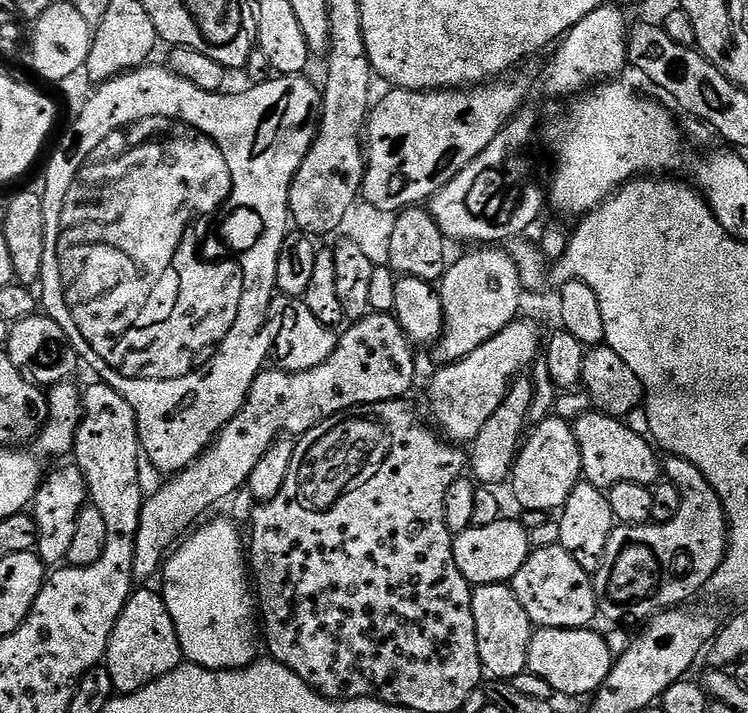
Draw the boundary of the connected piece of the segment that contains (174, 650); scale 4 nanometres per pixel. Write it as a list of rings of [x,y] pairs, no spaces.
[[[133,591],[118,618],[108,643],[106,667],[112,679],[113,689],[121,696],[142,690],[156,680],[161,680],[182,663],[180,635],[174,630],[172,612],[166,610],[166,602],[159,591]]]

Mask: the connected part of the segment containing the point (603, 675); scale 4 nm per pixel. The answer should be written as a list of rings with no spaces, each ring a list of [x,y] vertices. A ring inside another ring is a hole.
[[[591,627],[536,628],[528,651],[527,671],[548,682],[560,696],[591,697],[606,682],[614,663],[611,646],[592,631]]]

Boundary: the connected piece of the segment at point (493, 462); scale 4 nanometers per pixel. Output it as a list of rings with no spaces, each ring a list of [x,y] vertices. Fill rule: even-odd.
[[[517,378],[511,381],[506,398],[486,426],[482,426],[482,434],[470,445],[470,472],[475,483],[480,486],[500,486],[512,475],[512,467],[516,465],[517,455],[526,436],[524,422],[531,414],[531,404],[534,398],[534,388],[531,379]],[[472,451],[472,452],[471,452]],[[476,475],[476,476],[475,476]]]

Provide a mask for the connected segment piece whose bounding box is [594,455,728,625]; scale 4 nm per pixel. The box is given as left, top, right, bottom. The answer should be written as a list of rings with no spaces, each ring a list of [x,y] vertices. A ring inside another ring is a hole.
[[[669,455],[662,468],[667,479],[678,486],[682,494],[682,510],[665,524],[633,524],[612,529],[610,542],[606,542],[606,554],[602,558],[600,571],[595,573],[598,612],[608,620],[621,620],[624,624],[640,624],[653,620],[662,612],[679,609],[695,592],[709,587],[712,575],[724,560],[728,548],[728,515],[724,513],[718,494],[706,482],[702,470],[681,456]]]

